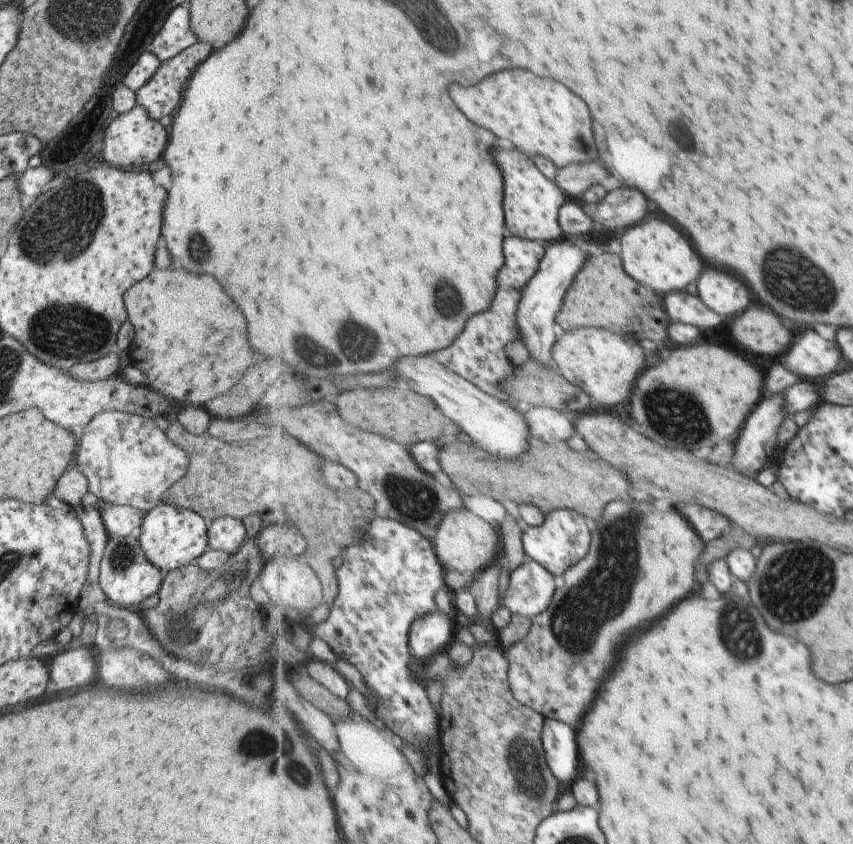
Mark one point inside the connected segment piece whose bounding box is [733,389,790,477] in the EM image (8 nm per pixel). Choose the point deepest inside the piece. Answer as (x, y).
(757, 442)

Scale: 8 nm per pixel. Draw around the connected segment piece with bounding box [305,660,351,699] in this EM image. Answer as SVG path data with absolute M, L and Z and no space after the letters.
M311 660L305 667L309 676L313 677L321 684L322 689L327 690L342 699L349 698L351 692L351 684L349 680L342 674L342 670L338 669L332 660L319 661Z

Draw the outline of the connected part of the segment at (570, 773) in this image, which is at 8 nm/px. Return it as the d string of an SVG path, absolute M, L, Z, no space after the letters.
M545 718L543 744L548 765L560 784L567 784L577 778L577 770L582 764L579 762L577 734L573 728L557 719Z

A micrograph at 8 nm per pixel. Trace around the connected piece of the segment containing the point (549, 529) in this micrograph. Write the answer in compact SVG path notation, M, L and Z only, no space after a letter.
M555 509L546 514L545 522L541 526L526 526L522 536L525 552L560 580L574 564L582 561L590 553L593 538L591 527L589 518L578 510Z

